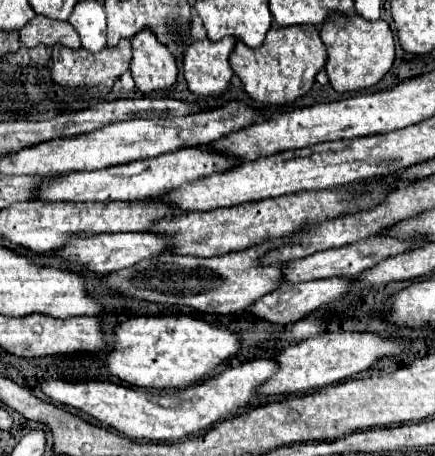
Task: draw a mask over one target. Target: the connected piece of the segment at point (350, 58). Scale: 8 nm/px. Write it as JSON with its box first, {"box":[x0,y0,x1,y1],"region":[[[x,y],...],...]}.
{"box":[321,17,395,93],"region":[[[331,17],[327,25],[321,27],[321,41],[327,47],[327,77],[337,93],[353,93],[377,85],[393,67],[395,41],[389,25],[385,21],[369,23],[359,17],[339,19]]]}

